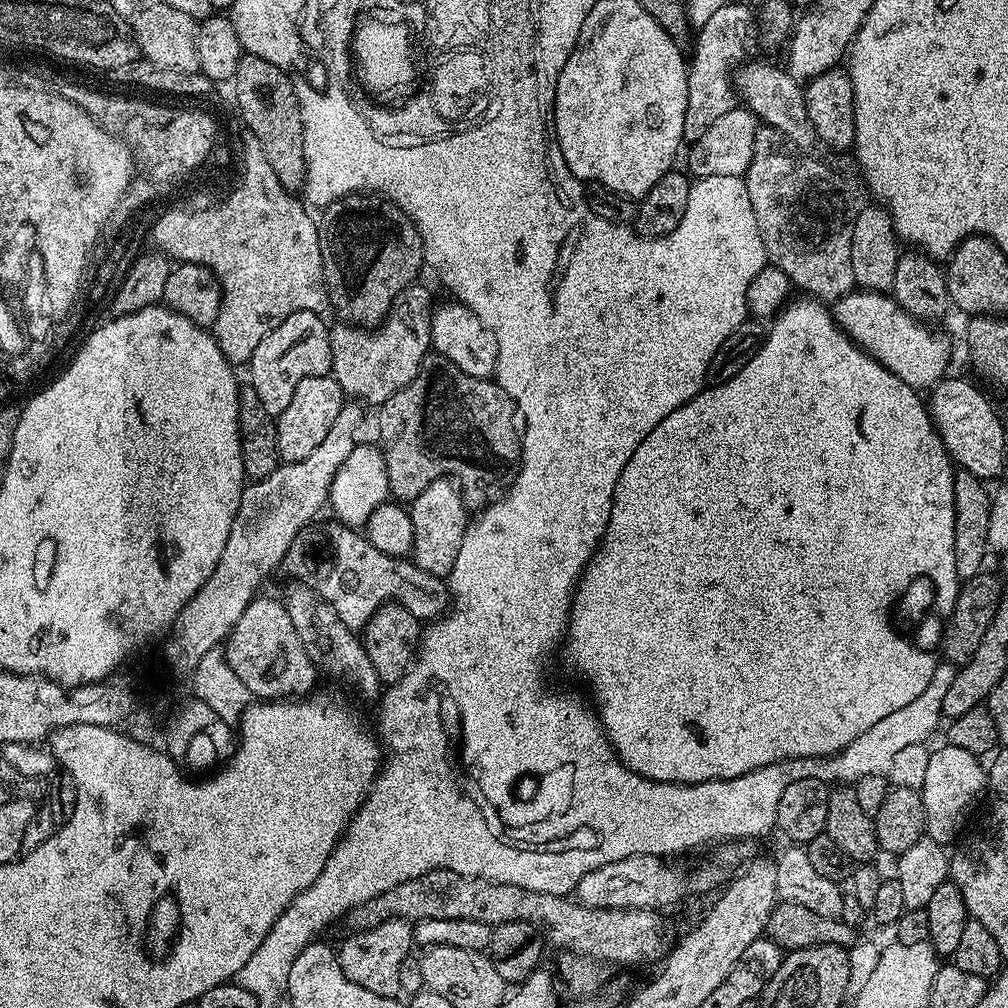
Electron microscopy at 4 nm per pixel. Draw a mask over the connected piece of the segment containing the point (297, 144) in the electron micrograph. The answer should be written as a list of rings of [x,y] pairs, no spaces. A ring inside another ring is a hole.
[[[244,54],[238,62],[234,85],[236,84],[236,104],[240,107],[240,116],[248,127],[247,131],[258,138],[266,158],[270,158],[270,166],[274,166],[278,182],[283,188],[300,190],[303,189],[307,174],[306,158],[303,154],[302,114],[296,97],[296,84],[288,76],[291,75],[285,69],[274,66],[274,62],[266,62],[266,58]]]

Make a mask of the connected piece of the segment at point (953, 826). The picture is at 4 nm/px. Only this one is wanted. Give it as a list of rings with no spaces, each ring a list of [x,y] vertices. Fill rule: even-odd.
[[[942,744],[931,751],[925,781],[920,789],[924,810],[925,833],[939,844],[948,846],[963,830],[984,792],[988,790],[986,774],[979,757],[962,747]]]

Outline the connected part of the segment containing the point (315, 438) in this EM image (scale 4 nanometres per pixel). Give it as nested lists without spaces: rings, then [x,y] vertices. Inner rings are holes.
[[[329,374],[302,378],[302,382],[298,382],[294,390],[294,398],[290,398],[290,406],[286,406],[286,410],[282,410],[282,414],[275,417],[278,454],[281,461],[285,464],[302,462],[306,454],[322,446],[322,438],[330,434],[330,426],[334,426],[345,403],[344,385],[339,384],[335,376]]]

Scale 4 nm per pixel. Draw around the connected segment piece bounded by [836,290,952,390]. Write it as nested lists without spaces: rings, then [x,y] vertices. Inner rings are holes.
[[[856,290],[848,293],[841,299],[836,308],[842,313],[837,313],[836,320],[839,327],[844,329],[849,337],[863,349],[872,359],[879,361],[884,368],[906,382],[907,385],[917,390],[928,390],[935,387],[945,377],[945,372],[952,356],[952,344],[949,338],[938,330],[929,331],[925,323],[909,315],[907,311],[897,304],[895,299],[887,293]]]

